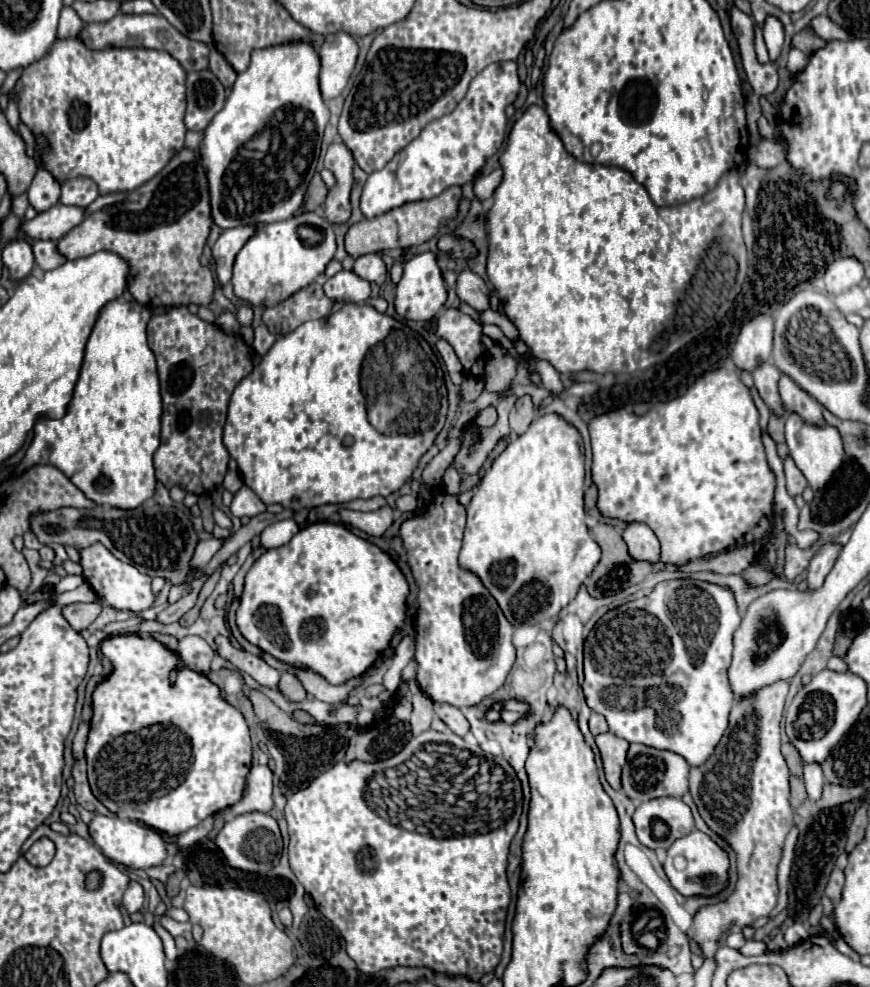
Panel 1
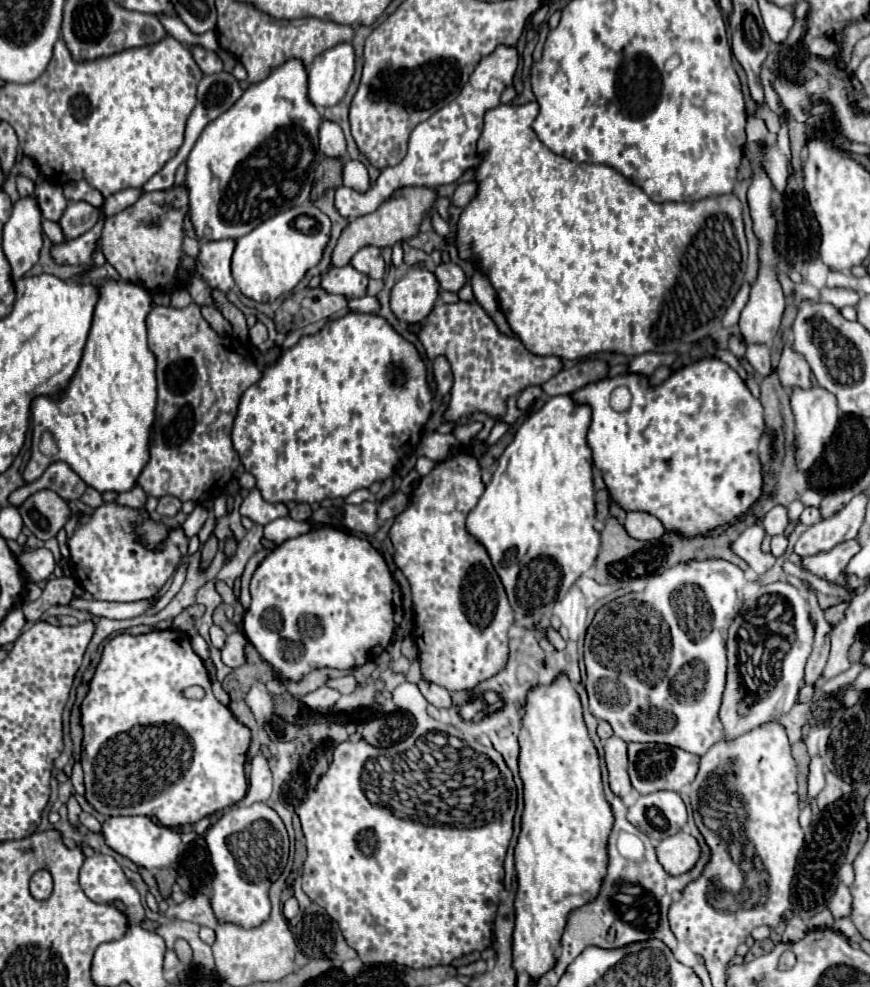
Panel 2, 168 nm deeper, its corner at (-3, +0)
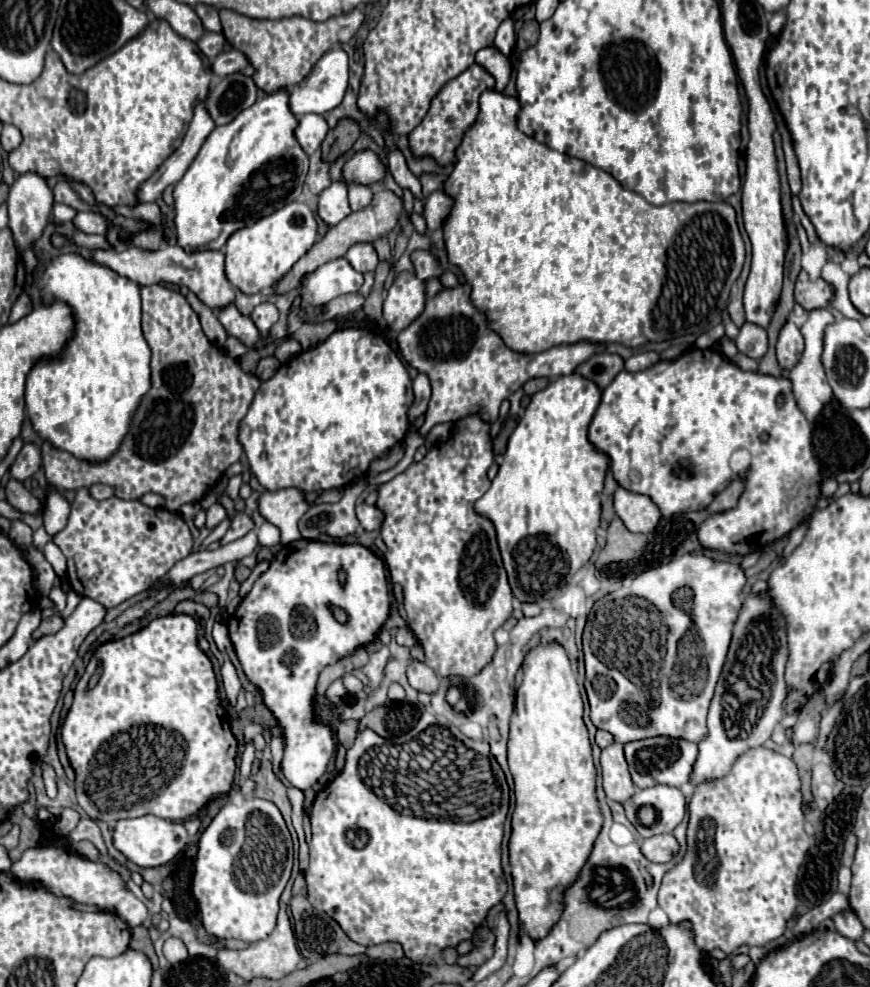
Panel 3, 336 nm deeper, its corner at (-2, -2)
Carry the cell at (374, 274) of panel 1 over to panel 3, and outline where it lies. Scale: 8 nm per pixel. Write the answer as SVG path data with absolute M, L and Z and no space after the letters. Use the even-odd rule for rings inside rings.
M354 244L348 254L346 260L352 264L354 270L358 272L374 272L378 266L378 254L374 250L372 244Z

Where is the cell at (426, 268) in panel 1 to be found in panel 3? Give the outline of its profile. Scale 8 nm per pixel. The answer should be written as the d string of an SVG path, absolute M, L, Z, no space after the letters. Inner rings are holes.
M400 272L388 290L384 300L384 318L388 328L402 332L418 314L422 314L426 302L426 282L414 272Z

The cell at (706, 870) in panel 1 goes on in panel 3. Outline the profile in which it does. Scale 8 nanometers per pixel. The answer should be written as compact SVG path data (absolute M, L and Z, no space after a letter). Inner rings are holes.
M658 834L654 838L646 838L642 840L640 848L650 862L670 862L672 856L676 856L680 850L674 834Z

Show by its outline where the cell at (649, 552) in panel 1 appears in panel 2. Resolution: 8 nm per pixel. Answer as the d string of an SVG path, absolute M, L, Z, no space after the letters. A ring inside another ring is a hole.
M639 510L627 512L623 526L629 532L629 536L637 540L657 540L665 532L663 524L655 516L651 516L649 512L639 512Z

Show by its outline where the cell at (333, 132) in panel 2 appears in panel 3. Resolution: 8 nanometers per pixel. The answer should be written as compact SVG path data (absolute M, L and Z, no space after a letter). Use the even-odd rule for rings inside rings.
M304 114L298 122L300 124L298 124L298 130L294 134L296 134L300 146L308 154L314 154L320 148L320 144L324 142L330 126L320 114Z

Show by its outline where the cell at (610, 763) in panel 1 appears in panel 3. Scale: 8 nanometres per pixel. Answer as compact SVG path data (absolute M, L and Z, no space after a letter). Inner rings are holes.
M614 742L602 750L600 768L602 768L602 778L604 778L604 792L610 800L624 804L636 794L636 786L630 778L622 744Z

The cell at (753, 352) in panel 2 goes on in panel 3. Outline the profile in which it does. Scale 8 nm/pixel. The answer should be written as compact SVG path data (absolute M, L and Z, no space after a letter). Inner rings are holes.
M744 322L744 326L740 328L740 334L736 338L736 348L738 348L738 352L742 352L754 360L760 360L768 350L766 330L762 330L760 326L754 326L750 322Z

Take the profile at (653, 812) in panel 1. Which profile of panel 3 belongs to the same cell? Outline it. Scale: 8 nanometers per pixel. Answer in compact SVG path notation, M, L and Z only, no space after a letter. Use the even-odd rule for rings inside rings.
M652 786L652 788L640 790L624 804L624 808L626 808L626 818L634 824L634 828L642 838L672 832L686 814L684 796L678 788L672 788L672 786ZM646 804L656 808L656 822L650 828L642 826L636 816L638 808Z

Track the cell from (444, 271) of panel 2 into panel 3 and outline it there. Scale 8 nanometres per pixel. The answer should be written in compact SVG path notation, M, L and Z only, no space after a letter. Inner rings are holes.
M418 250L412 254L412 262L414 262L414 268L416 268L416 276L422 278L422 280L428 280L428 278L440 278L440 274L444 272L438 262L434 260L432 254L424 252L424 250Z

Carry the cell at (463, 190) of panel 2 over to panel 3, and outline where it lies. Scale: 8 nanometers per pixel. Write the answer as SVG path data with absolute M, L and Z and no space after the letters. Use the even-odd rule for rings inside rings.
M438 190L438 192L432 192L426 202L424 202L424 218L426 218L426 224L430 230L436 230L444 224L444 218L450 214L454 206L454 198L448 196L446 192Z

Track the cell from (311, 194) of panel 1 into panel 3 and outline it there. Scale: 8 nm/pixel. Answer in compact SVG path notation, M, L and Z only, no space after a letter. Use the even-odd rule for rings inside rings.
M340 120L340 124L332 128L326 140L322 142L322 160L336 162L352 148L358 136L360 136L360 128L352 120Z

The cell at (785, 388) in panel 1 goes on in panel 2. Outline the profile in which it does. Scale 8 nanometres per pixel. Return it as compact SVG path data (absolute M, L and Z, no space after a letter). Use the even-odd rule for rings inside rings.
M785 344L779 366L777 366L777 374L779 380L785 388L809 388L811 386L811 370L809 364L803 360L803 356L799 356L799 352L793 350L791 344Z

